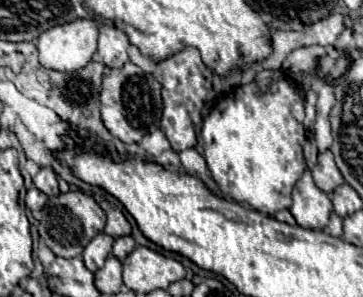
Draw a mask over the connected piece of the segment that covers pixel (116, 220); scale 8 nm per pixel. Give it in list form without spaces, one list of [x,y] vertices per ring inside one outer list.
[[[104,200],[102,208],[104,208],[106,216],[108,216],[106,228],[104,228],[106,234],[110,234],[112,238],[120,238],[120,236],[126,236],[126,234],[132,232],[132,226],[126,220],[126,216],[124,216],[124,212],[122,212],[122,208],[118,204],[112,204],[112,202]]]

